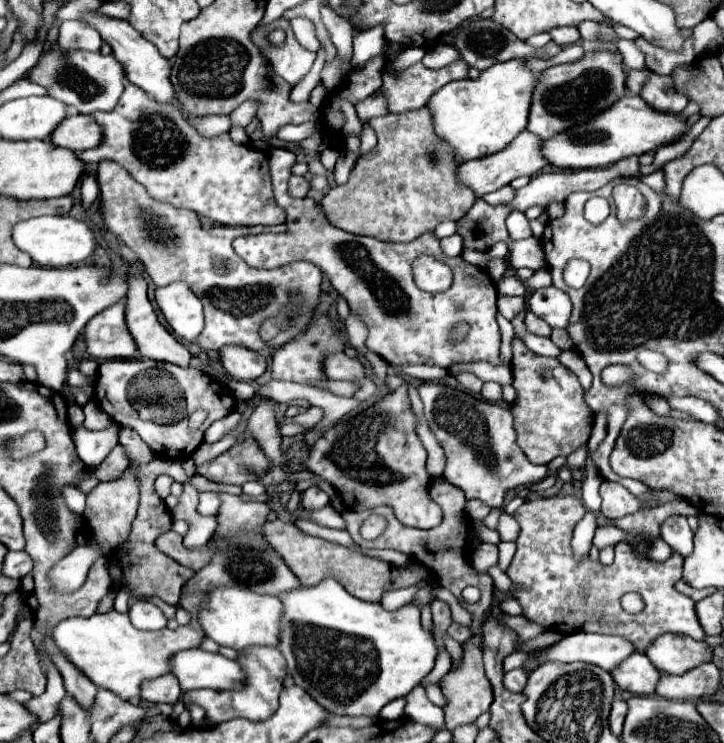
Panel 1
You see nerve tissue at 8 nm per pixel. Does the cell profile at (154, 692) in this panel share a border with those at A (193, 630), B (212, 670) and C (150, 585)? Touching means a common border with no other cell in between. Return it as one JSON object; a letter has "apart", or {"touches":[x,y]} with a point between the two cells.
{"A":{"touches":[150,680]},"B":{"touches":[179,686]},"C":"apart"}

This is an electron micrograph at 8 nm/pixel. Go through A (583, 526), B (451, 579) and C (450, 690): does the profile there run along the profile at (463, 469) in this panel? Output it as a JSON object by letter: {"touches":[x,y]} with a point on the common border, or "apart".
{"A":"apart","B":{"touches":[455,486]},"C":"apart"}

